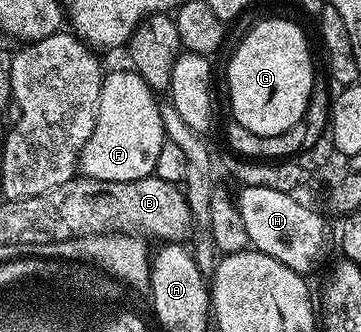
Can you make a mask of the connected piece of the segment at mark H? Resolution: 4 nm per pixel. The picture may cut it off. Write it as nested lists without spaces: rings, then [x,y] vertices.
[[[242,186],[237,193],[237,204],[241,219],[245,222],[245,231],[251,245],[258,253],[285,263],[293,271],[304,275],[319,261],[323,253],[323,244],[327,241],[327,229],[323,221],[307,205],[298,201],[298,196],[285,191],[273,191],[268,187]]]

